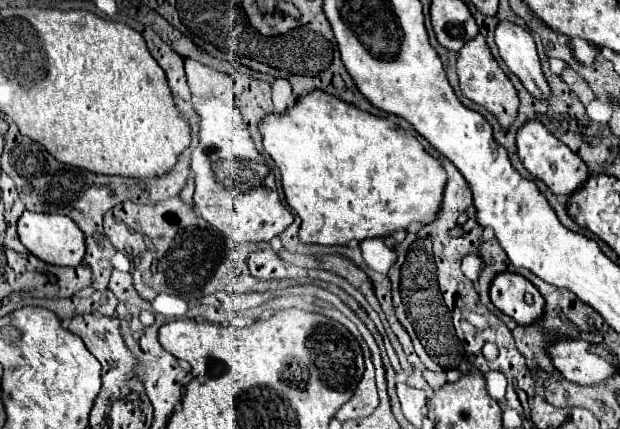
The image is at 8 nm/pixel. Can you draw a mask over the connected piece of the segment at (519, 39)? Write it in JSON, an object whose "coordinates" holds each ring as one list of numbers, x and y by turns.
{"coordinates":[[501,22,495,30,495,44,507,68,521,80,533,98,549,98,549,84,543,76,533,36,511,22]]}

